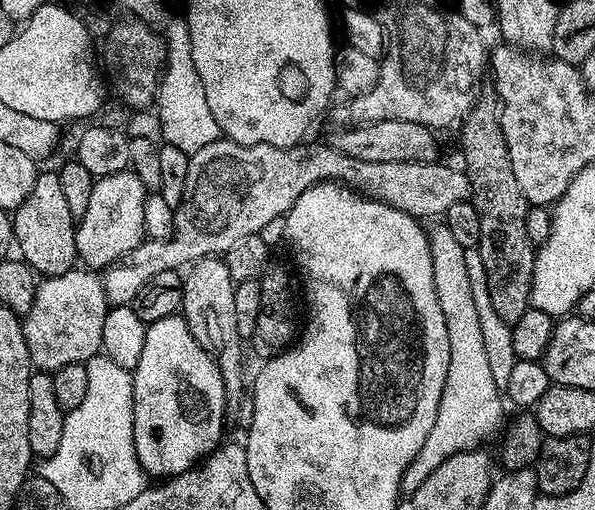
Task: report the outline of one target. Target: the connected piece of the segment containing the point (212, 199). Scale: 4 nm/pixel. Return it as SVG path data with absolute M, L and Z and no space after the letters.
M221 138L210 142L210 146L202 146L202 150L191 153L188 157L190 162L190 170L186 170L186 190L182 194L182 202L175 209L175 232L171 240L151 240L145 239L144 243L130 253L130 259L127 262L117 262L102 272L104 281L104 293L108 299L109 305L112 306L128 306L136 299L138 290L142 290L142 286L146 286L146 282L150 282L150 278L156 277L163 272L174 272L183 269L185 266L191 266L194 261L201 260L204 256L220 256L226 254L230 250L230 246L234 246L234 242L242 242L242 238L250 238L260 233L262 226L266 226L266 222L271 222L279 216L287 216L288 212L294 206L294 202L298 202L298 198L302 198L302 194L312 184L322 184L325 182L339 182L341 185L347 186L349 189L355 190L357 193L363 194L369 200L380 200L383 204L394 206L398 210L402 210L406 214L417 218L425 218L424 216L436 216L432 218L440 218L448 213L450 206L454 206L454 202L462 202L469 199L472 194L472 187L468 181L467 171L463 167L451 168L448 164L440 164L436 160L430 162L366 162L362 158L350 158L350 154L342 154L338 150L334 150L331 143L312 144L309 148L305 146L297 146L295 148L279 148L278 146L270 146L269 144L239 144L227 138Z

